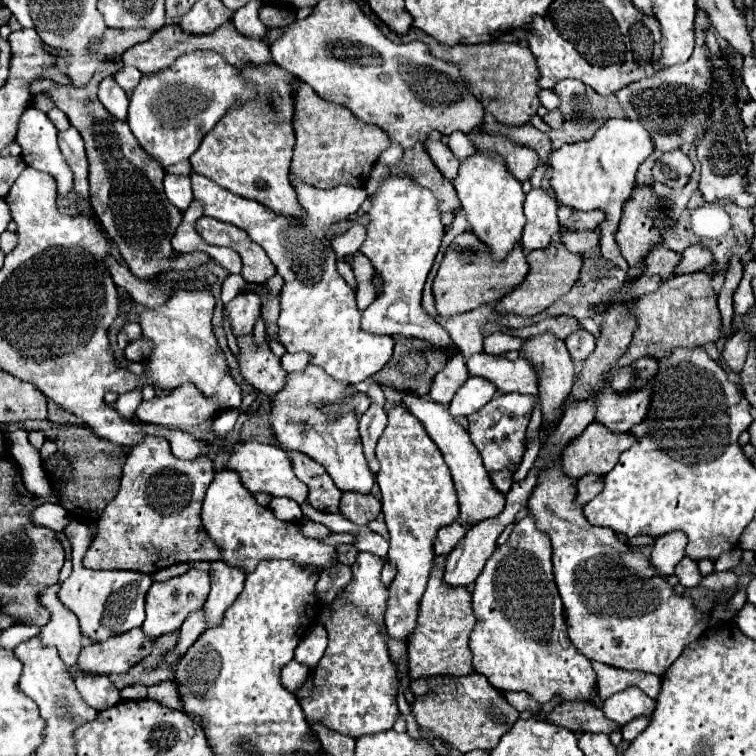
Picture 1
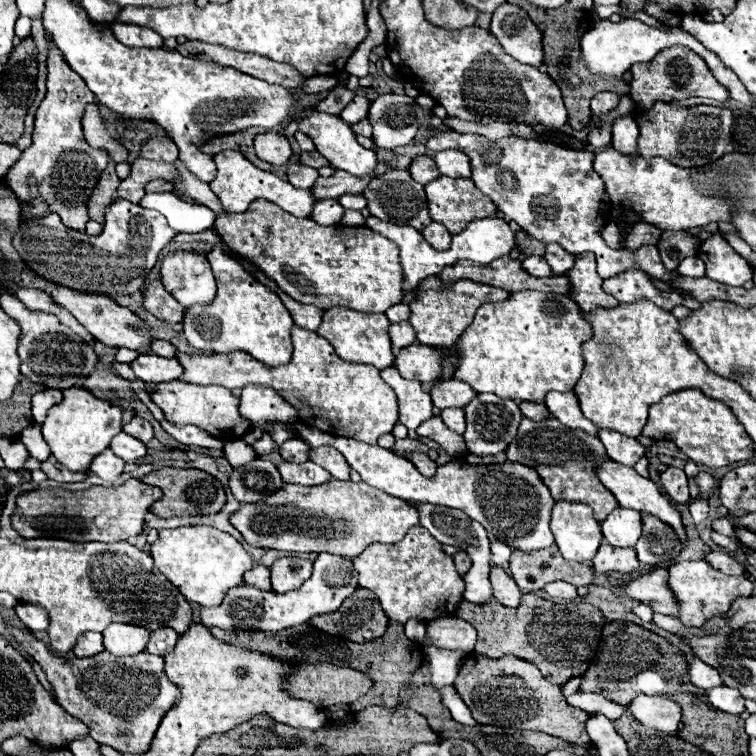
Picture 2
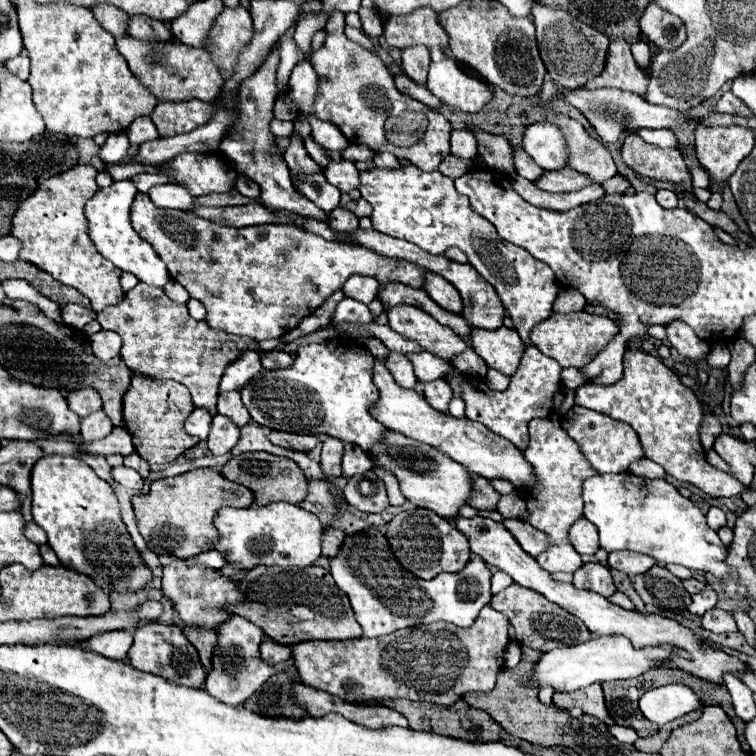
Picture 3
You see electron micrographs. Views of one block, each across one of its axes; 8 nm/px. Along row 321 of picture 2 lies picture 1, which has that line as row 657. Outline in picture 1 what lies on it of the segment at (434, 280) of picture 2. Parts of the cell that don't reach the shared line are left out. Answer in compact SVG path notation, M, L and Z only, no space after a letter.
M438 558L428 580L428 588L420 600L418 612L418 626L408 636L408 660L410 660L409 674L412 678L420 676L468 676L474 672L472 666L472 652L468 646L470 632L474 628L474 614L472 614L472 594L464 586L450 586L444 582L444 560Z

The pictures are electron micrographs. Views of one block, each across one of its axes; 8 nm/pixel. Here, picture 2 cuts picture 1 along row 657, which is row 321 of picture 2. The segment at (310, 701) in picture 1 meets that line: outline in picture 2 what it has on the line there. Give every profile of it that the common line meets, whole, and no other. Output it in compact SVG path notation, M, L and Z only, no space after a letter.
M330 308L324 312L318 334L334 346L336 354L342 360L372 364L378 370L382 370L394 364L394 352L388 340L388 326L390 326L390 320L386 316L364 316L364 312L352 312L346 308Z

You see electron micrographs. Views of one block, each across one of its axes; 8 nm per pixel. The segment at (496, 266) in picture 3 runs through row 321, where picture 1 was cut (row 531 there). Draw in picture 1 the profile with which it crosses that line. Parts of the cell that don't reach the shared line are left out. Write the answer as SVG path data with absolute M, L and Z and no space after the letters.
M528 514L514 524L506 544L498 546L488 558L472 590L472 610L476 616L476 626L470 636L470 650L474 654L472 664L476 666L476 672L486 676L494 688L512 692L524 690L540 704L546 704L554 694L560 694L562 700L590 700L596 674L590 660L574 648L566 634L564 608L552 576L550 548L548 536L536 528L534 518Z

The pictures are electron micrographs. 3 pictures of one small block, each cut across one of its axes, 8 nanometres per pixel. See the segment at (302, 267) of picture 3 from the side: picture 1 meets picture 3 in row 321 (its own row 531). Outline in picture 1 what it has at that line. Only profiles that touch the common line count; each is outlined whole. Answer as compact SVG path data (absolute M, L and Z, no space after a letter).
M222 470L214 476L204 504L202 504L202 524L210 540L218 546L222 562L228 566L242 568L244 574L254 572L256 564L262 560L290 560L302 568L324 570L334 566L336 550L314 538L306 538L300 530L300 522L282 522L266 506L260 506L254 496L242 486L236 470Z

